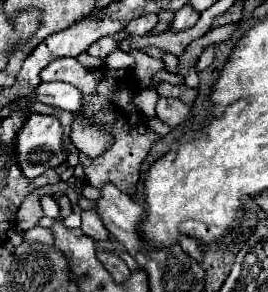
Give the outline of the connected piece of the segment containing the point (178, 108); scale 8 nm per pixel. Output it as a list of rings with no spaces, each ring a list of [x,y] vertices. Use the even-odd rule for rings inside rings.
[[[159,99],[157,103],[157,117],[167,123],[169,127],[179,127],[183,121],[191,117],[191,107],[181,103],[179,99]]]

